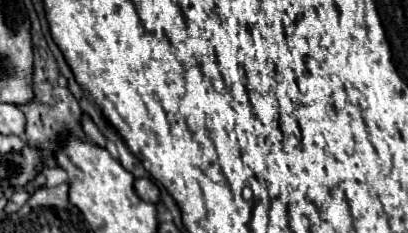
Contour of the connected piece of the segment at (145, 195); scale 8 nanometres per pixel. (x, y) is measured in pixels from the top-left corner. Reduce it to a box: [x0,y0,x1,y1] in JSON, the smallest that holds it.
[135,178,159,202]

